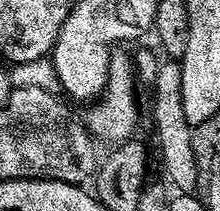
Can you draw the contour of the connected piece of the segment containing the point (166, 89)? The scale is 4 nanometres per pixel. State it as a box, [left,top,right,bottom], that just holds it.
[152,60,200,194]

